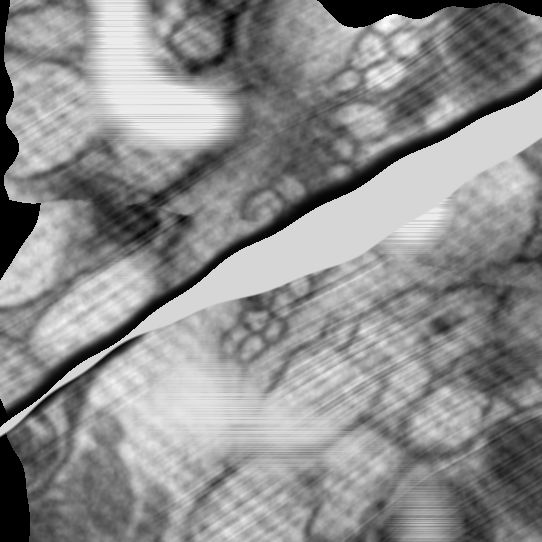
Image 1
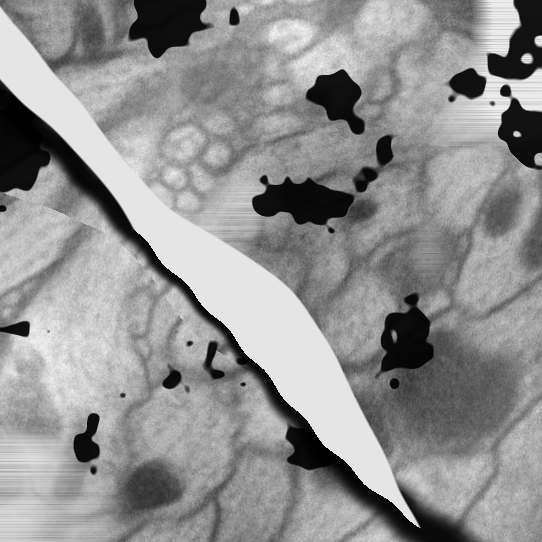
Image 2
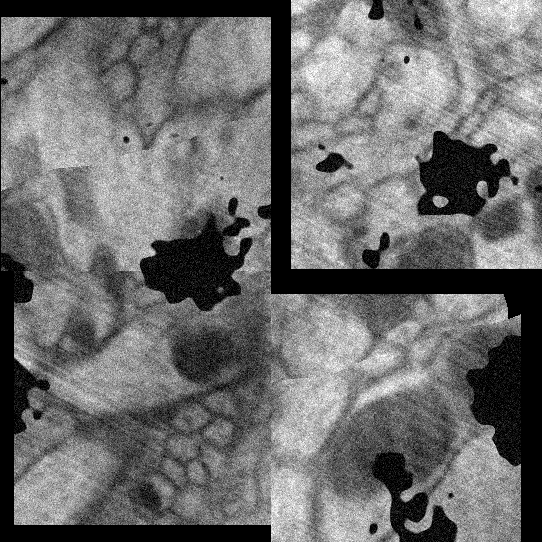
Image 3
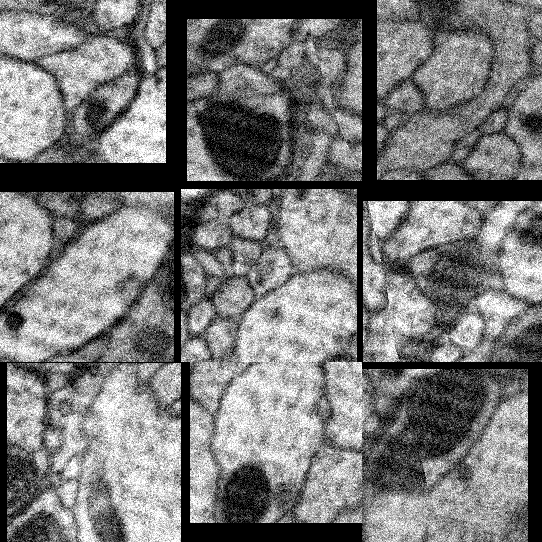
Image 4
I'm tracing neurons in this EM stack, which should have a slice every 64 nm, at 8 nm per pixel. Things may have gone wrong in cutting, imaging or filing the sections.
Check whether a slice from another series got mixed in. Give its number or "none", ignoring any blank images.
none

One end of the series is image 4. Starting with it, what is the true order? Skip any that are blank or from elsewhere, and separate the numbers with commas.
4, 3, 2, 1

